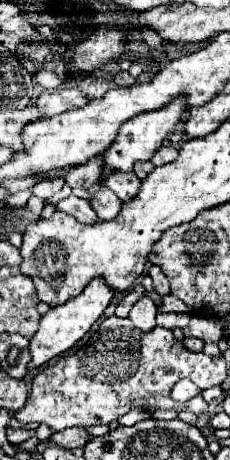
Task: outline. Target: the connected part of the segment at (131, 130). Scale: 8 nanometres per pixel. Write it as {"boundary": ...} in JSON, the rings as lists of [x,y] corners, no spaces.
{"boundary":[[[176,99],[174,103],[170,103],[170,107],[164,107],[162,111],[150,111],[146,115],[136,115],[134,119],[130,119],[130,123],[124,123],[120,127],[118,139],[114,139],[110,149],[104,153],[104,165],[102,165],[100,179],[104,181],[114,171],[132,171],[136,161],[150,161],[154,157],[154,153],[162,147],[162,141],[170,133],[174,133],[176,123],[180,121],[182,113],[184,113],[182,103],[178,103],[178,99]]]}

